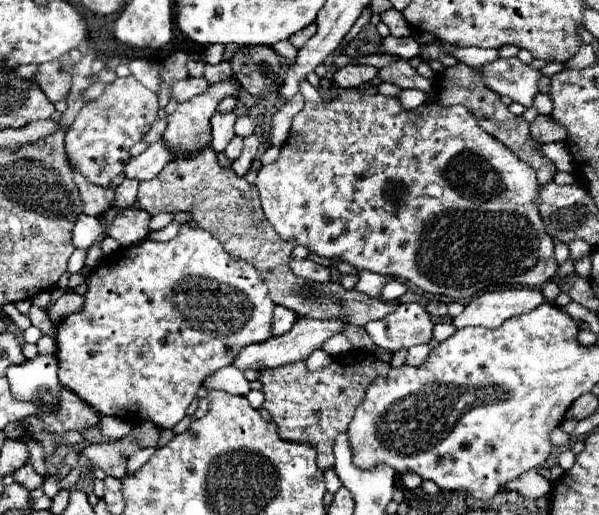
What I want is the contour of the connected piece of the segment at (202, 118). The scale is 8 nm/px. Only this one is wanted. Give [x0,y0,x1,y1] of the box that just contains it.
[164,79,238,157]

